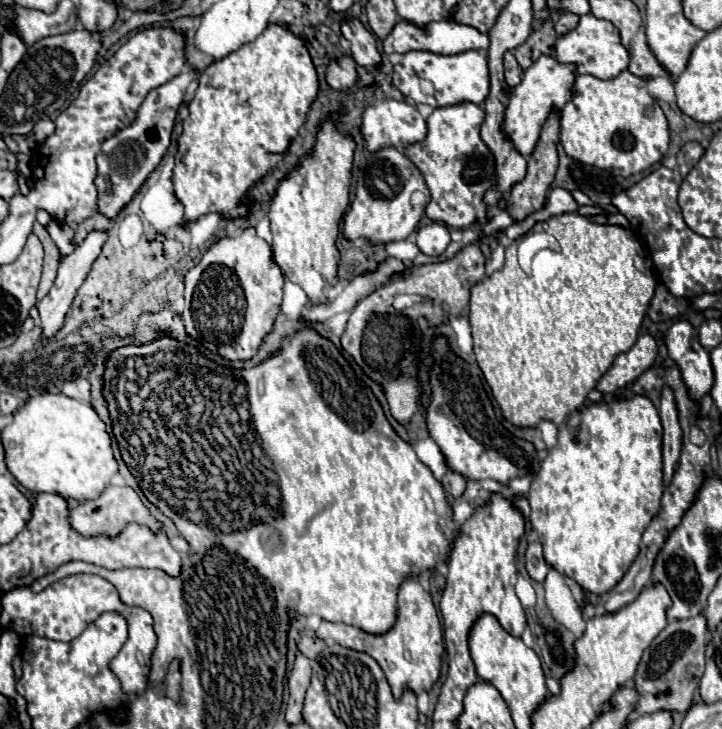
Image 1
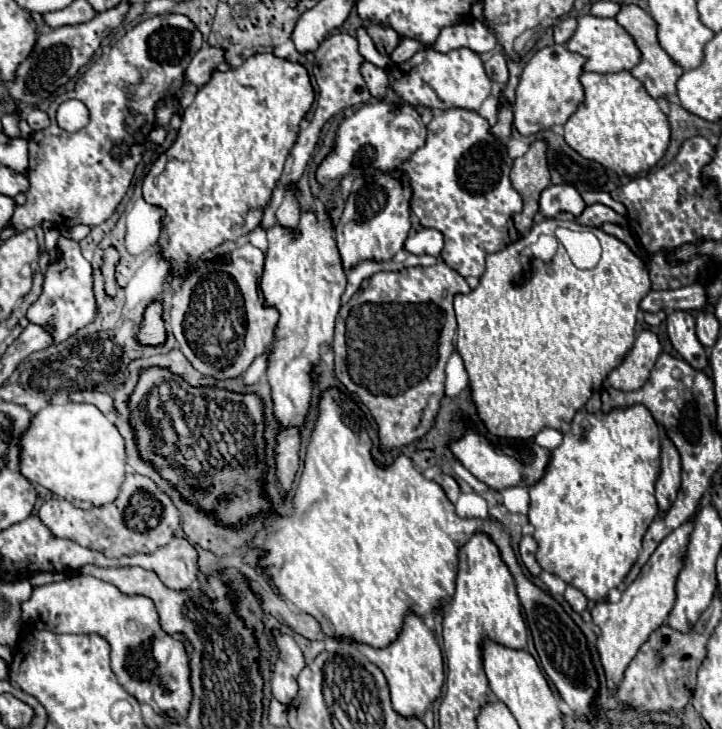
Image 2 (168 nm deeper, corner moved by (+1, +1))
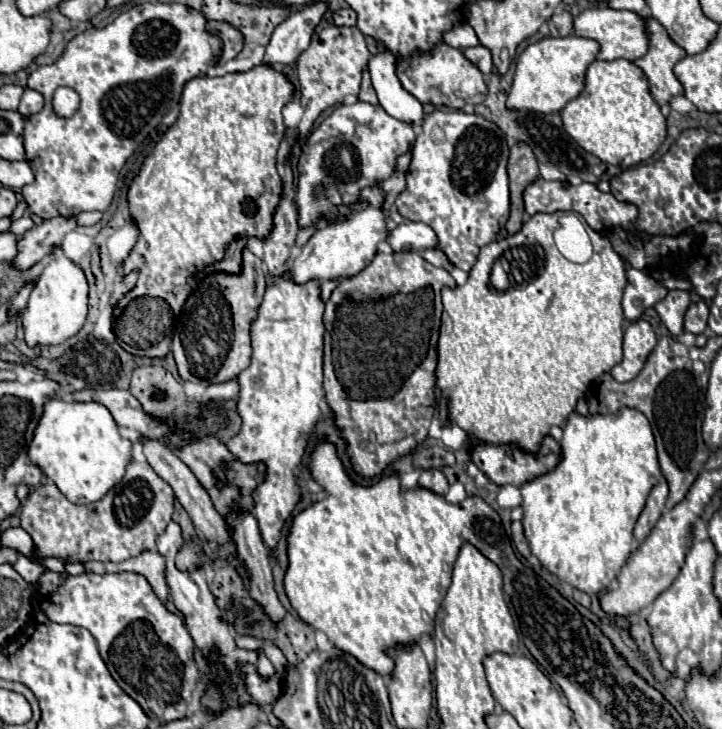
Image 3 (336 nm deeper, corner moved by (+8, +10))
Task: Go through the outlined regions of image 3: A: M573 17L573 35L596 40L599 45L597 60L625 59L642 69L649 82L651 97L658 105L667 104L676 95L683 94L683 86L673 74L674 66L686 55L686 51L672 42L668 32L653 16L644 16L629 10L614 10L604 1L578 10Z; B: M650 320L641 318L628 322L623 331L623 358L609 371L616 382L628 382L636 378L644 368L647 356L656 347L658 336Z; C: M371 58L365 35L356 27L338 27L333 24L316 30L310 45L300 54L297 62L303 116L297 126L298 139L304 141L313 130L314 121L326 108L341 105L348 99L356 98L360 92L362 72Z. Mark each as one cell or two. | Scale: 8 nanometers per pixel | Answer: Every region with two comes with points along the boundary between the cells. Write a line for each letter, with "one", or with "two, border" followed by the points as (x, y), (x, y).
A: two, border (646, 16), (644, 27), (648, 42), (647, 49), (640, 57), (633, 61)
B: one
C: one

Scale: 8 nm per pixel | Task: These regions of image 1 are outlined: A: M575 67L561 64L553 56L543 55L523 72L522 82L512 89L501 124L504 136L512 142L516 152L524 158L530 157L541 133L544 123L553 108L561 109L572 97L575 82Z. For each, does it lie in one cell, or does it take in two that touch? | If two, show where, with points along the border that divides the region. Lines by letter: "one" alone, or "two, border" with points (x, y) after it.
A: one

